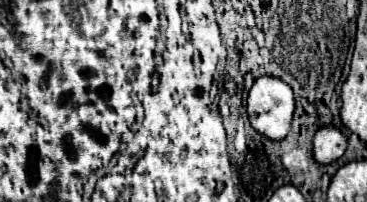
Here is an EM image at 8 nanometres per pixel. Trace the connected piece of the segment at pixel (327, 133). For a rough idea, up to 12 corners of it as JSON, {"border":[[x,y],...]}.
{"border":[[334,127],[314,135],[314,159],[328,165],[346,151],[346,137]]}

